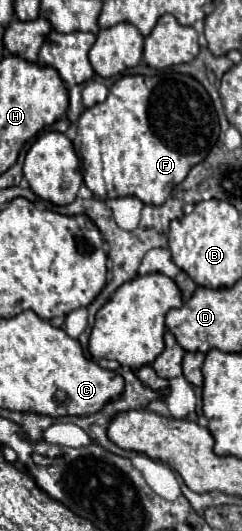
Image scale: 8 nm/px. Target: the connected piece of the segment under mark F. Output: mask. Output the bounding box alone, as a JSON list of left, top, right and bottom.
[73,70,219,206]

